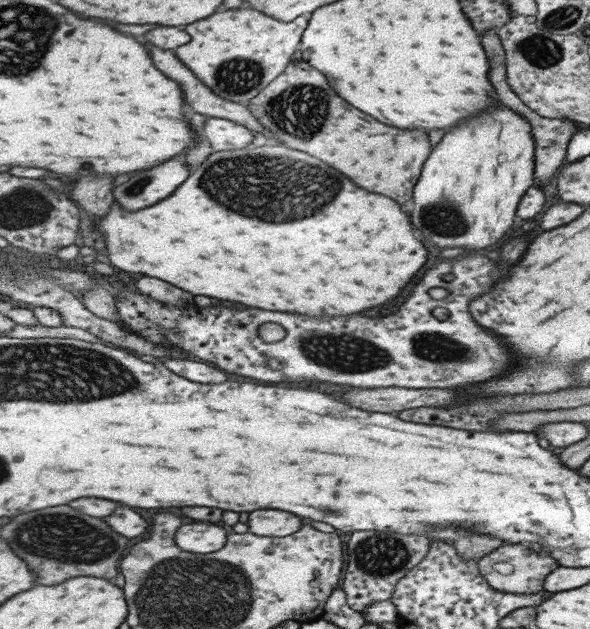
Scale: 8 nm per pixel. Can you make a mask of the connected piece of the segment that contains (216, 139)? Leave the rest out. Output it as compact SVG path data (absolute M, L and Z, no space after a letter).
M211 117L205 125L205 135L216 152L243 149L252 145L253 130L225 118Z

